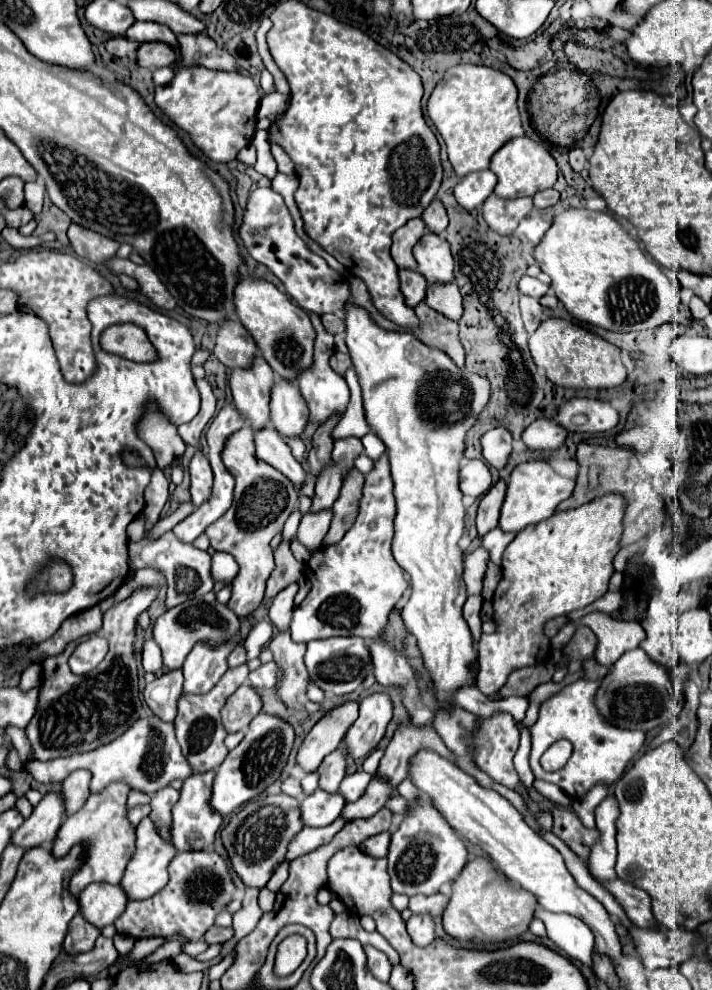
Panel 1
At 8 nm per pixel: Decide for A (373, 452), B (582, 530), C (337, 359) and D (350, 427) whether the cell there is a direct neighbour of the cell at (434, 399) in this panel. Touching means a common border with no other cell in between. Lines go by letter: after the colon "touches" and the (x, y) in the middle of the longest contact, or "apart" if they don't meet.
A: touches (380, 439)
B: touches (477, 653)
C: touches (350, 359)
D: touches (361, 398)

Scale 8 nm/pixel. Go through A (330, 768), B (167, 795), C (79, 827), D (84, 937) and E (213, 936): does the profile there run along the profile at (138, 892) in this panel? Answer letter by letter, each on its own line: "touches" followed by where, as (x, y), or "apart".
A: apart
B: touches (157, 831)
C: touches (130, 856)
D: apart
E: apart

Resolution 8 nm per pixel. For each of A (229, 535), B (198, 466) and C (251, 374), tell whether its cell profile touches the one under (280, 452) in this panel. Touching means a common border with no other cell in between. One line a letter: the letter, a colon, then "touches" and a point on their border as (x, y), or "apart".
A: touches (270, 464)
B: apart
C: touches (261, 428)

